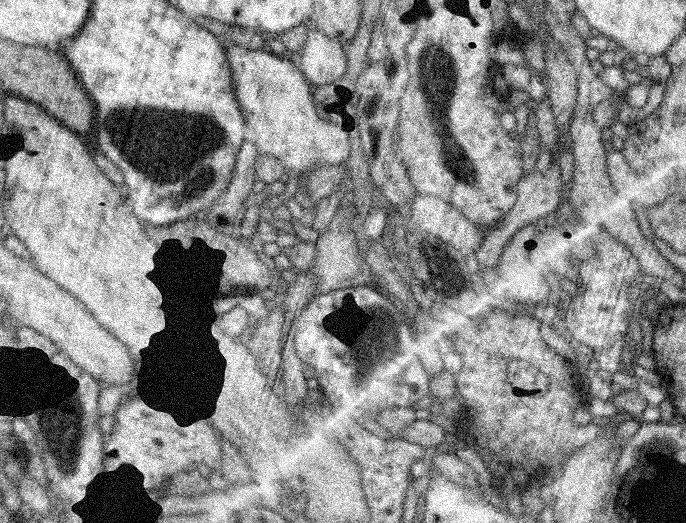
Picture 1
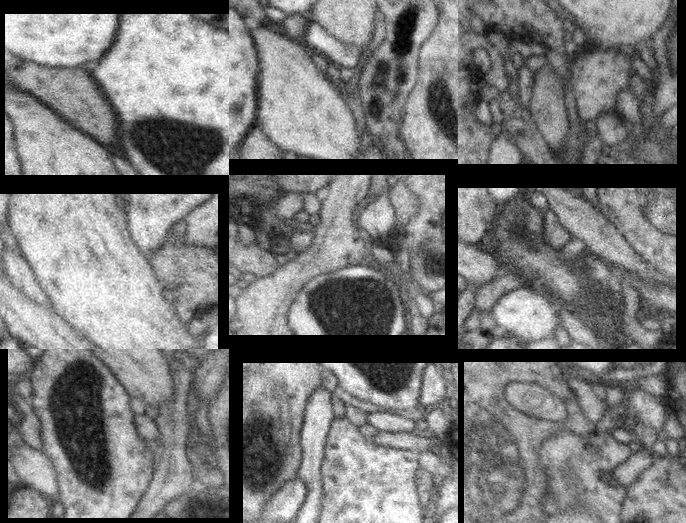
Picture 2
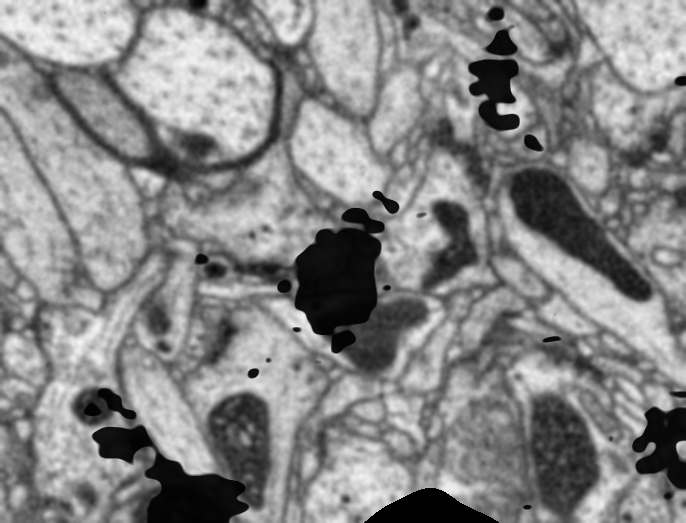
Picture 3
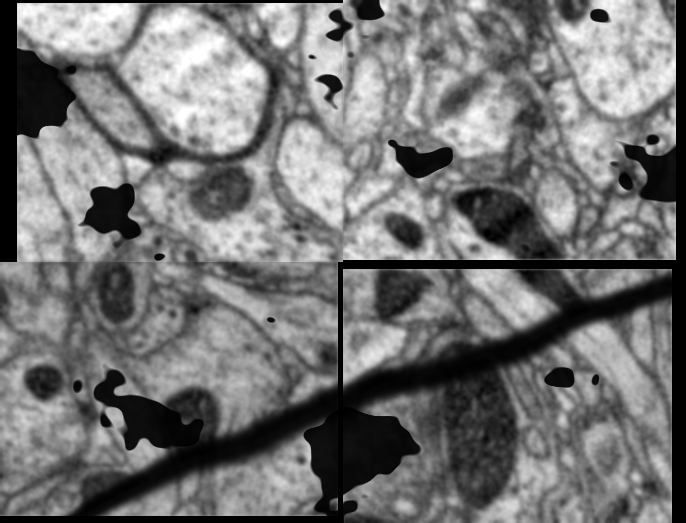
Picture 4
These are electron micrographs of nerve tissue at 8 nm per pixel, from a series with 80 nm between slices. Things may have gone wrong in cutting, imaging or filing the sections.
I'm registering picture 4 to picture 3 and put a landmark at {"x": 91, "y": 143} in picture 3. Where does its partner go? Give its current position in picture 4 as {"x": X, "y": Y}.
{"x": 83, "y": 124}

